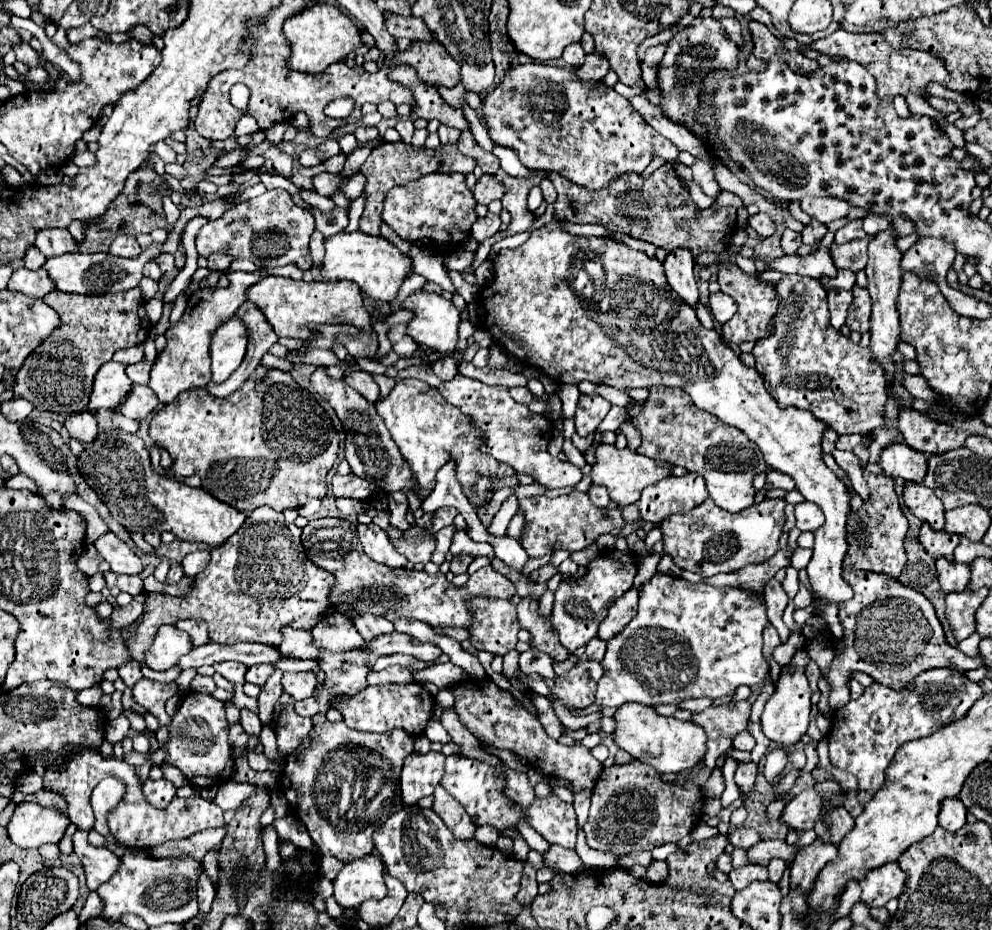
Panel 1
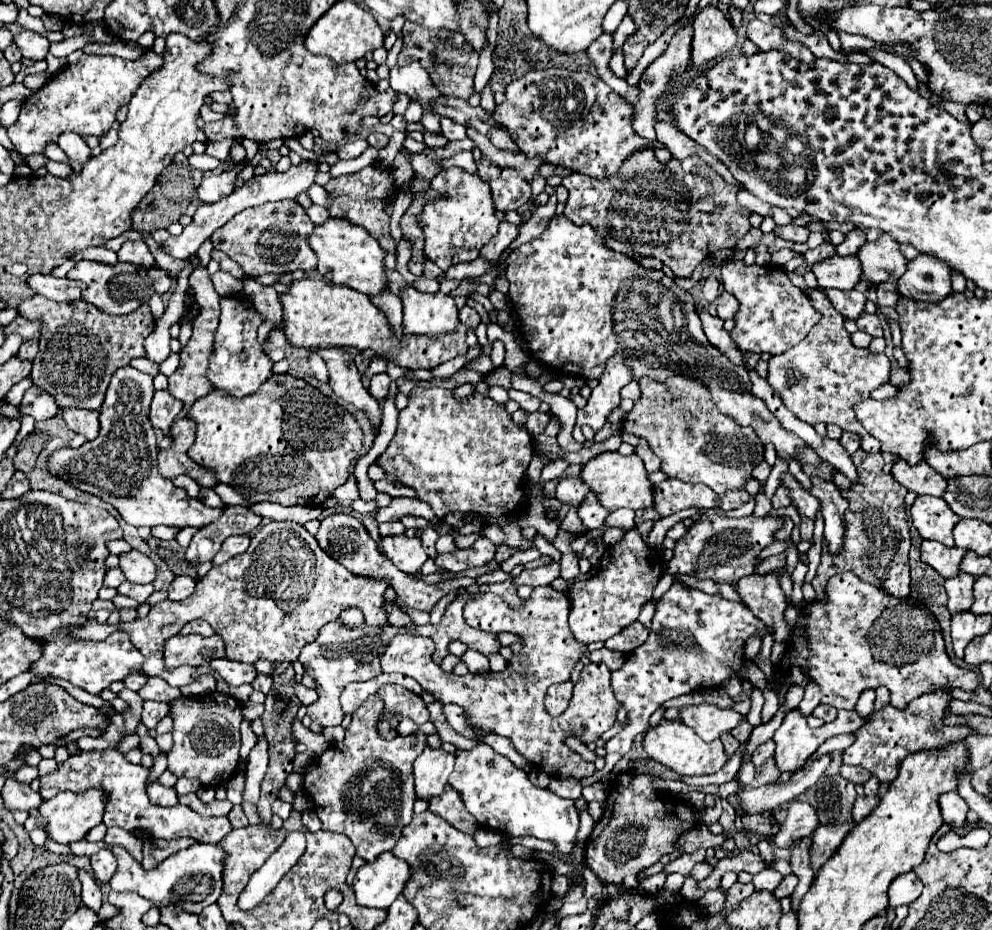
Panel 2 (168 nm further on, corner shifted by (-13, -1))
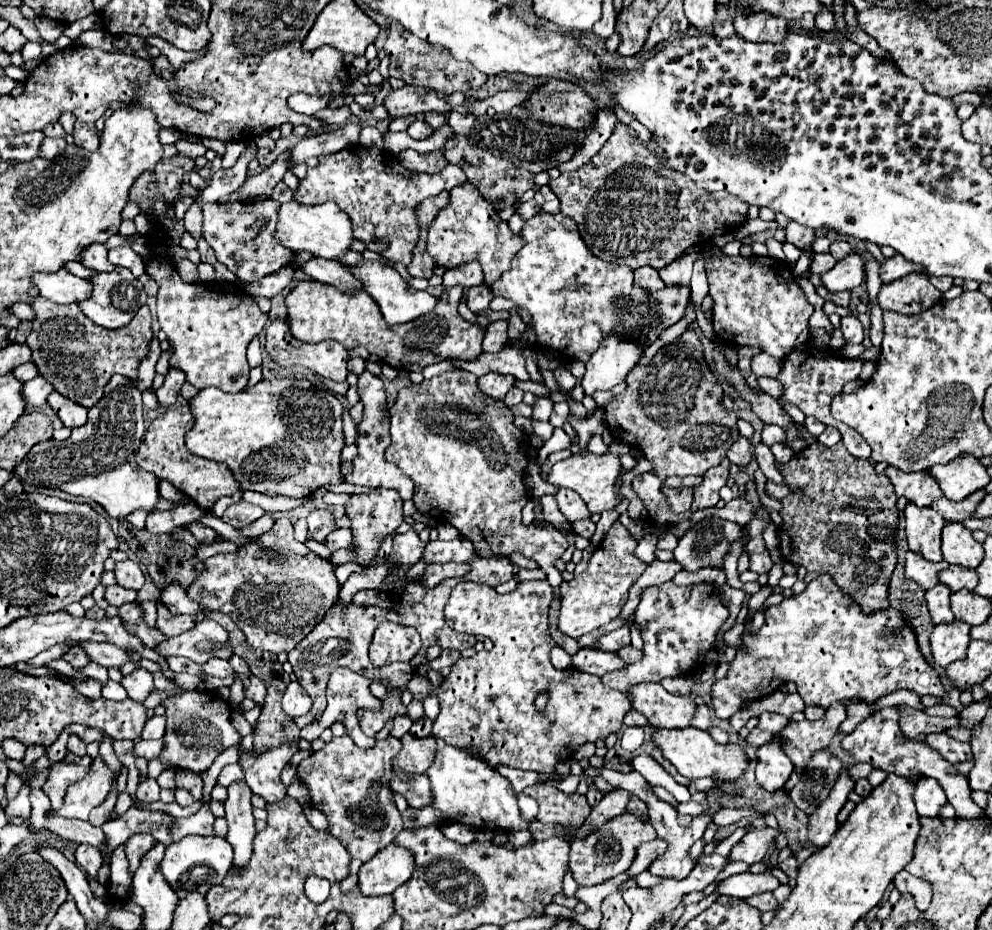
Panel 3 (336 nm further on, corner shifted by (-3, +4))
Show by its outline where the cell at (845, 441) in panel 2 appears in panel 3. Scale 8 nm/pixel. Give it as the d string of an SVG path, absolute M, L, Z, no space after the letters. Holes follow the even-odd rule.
M826 427L826 429L824 429L824 433L818 437L818 441L820 441L820 443L824 443L824 445L828 445L828 447L836 445L840 439L842 439L842 437L840 437L840 433L838 433L838 429L836 429L836 427Z

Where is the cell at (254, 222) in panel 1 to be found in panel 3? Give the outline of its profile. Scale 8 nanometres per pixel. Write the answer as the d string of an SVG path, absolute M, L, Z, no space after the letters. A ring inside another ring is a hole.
M274 199L252 203L200 203L204 215L202 237L214 249L216 259L224 263L240 281L258 281L290 263L294 253L274 239L278 207L280 203Z

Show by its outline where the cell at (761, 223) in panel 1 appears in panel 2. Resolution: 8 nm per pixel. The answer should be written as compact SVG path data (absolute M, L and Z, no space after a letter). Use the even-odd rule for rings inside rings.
M788 224L788 226L776 226L774 234L782 240L790 240L790 242L806 242L808 240L808 230L804 226L796 226L796 224Z

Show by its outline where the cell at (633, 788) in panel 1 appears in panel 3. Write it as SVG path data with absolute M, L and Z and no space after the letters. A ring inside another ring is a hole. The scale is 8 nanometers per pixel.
M622 813L614 819L610 819L606 825L602 825L598 831L594 831L590 837L576 839L570 843L570 847L572 847L572 851L570 851L572 877L582 887L600 885L600 883L616 877L618 873L624 873L636 857L636 847L640 843L652 841L652 839L656 839L656 831L650 823L640 823L640 819L636 819L634 815Z

